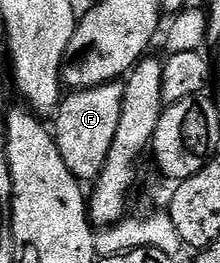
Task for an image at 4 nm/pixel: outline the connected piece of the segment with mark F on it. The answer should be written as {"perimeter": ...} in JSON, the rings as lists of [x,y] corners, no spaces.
{"perimeter":[[[110,81],[92,89],[77,89],[60,100],[54,114],[53,136],[61,151],[61,159],[65,159],[65,167],[69,167],[80,183],[94,183],[105,167],[113,135],[117,135],[117,123],[121,123],[122,102],[123,86],[119,81]]]}

